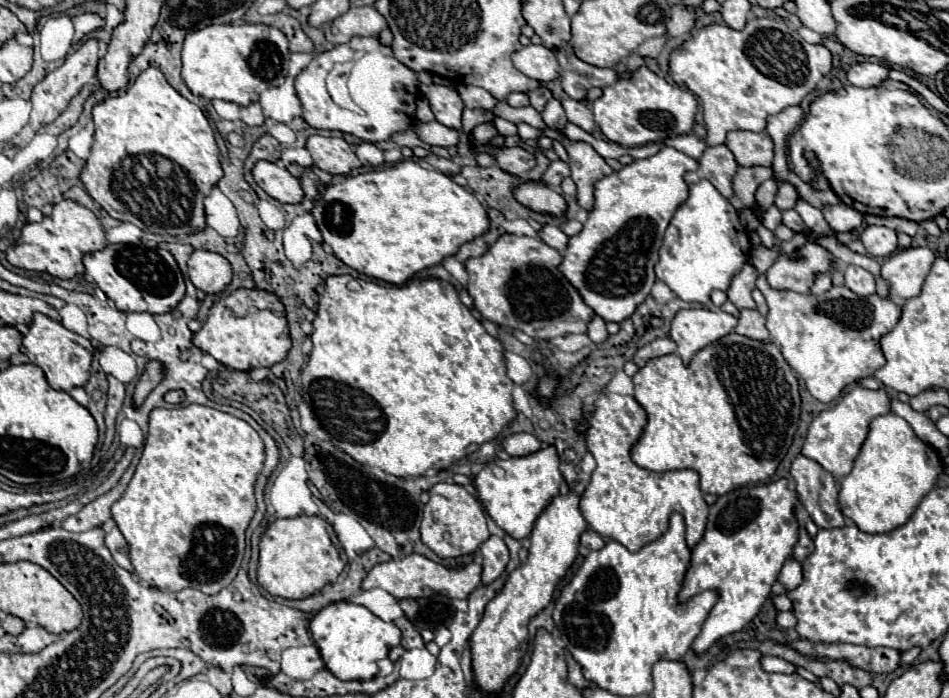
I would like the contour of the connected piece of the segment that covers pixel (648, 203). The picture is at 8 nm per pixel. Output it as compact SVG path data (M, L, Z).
M663 147L657 155L637 159L595 183L595 205L583 229L569 237L563 261L557 269L601 319L621 323L649 297L657 281L653 267L659 261L663 233L675 209L689 195L683 175L695 169L695 159L675 147Z

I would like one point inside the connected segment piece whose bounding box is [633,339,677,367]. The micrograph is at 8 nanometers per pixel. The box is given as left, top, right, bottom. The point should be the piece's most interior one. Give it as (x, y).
(659, 347)

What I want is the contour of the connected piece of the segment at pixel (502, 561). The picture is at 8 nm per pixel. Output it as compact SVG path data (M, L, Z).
M489 537L481 545L483 555L483 585L493 583L499 575L505 573L505 567L509 563L509 549L499 537Z

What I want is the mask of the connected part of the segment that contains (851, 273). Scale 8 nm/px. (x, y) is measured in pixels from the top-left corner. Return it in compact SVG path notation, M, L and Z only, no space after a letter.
M847 265L843 275L845 275L845 285L853 293L857 293L861 297L875 293L875 277L869 271L865 271L865 269L857 267L857 265Z

